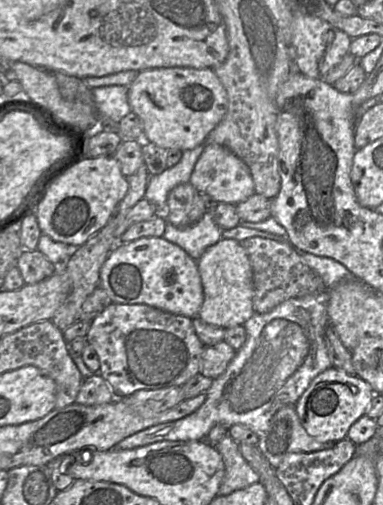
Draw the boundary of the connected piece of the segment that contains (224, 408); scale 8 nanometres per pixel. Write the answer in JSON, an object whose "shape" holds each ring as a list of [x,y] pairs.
{"shape":[[[299,253],[323,280],[323,292],[289,299],[266,314],[255,313],[243,325],[247,334],[245,344],[237,351],[225,372],[214,379],[199,409],[180,420],[139,431],[120,441],[115,449],[130,450],[161,441],[202,441],[218,424],[228,429],[233,425],[243,425],[260,437],[268,430],[279,409],[295,405],[313,379],[332,367],[325,342],[325,331],[329,326],[328,291],[342,281],[356,278],[333,259]]]}

